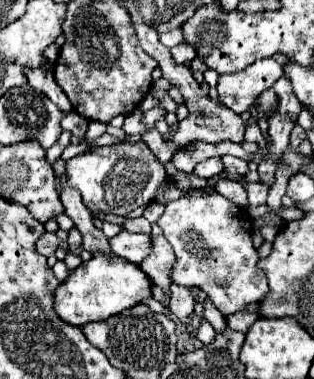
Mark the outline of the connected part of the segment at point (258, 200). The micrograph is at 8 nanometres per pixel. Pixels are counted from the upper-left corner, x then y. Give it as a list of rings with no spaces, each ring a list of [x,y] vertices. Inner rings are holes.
[[[243,183],[247,187],[249,193],[249,205],[257,207],[257,205],[265,205],[267,199],[267,187],[261,183]]]

